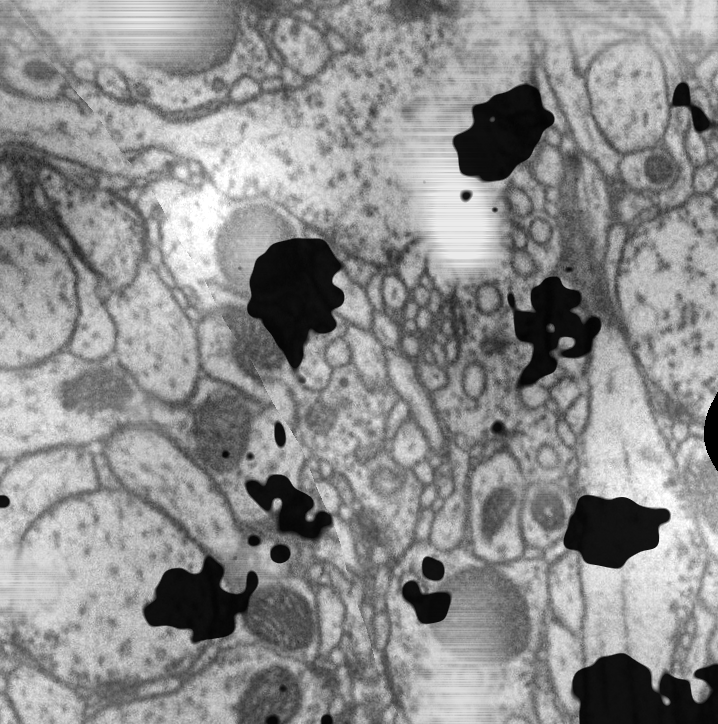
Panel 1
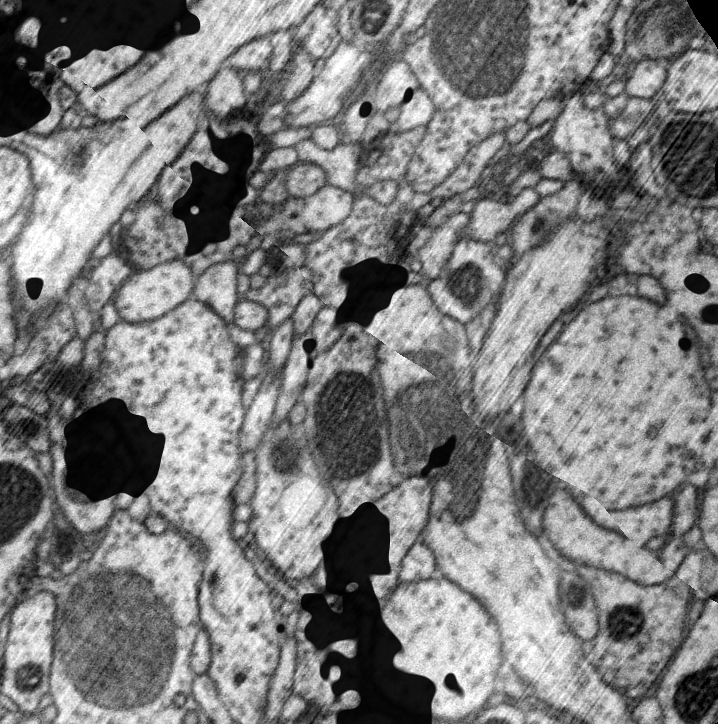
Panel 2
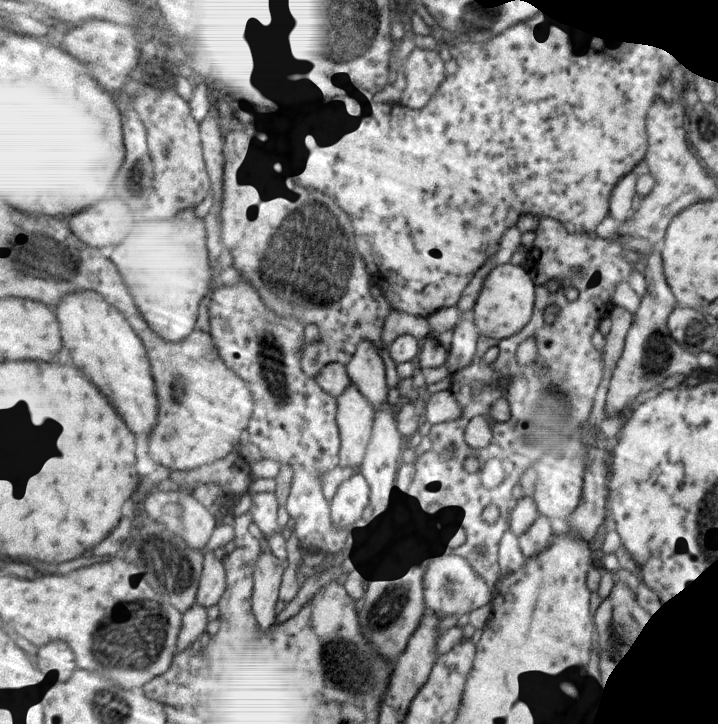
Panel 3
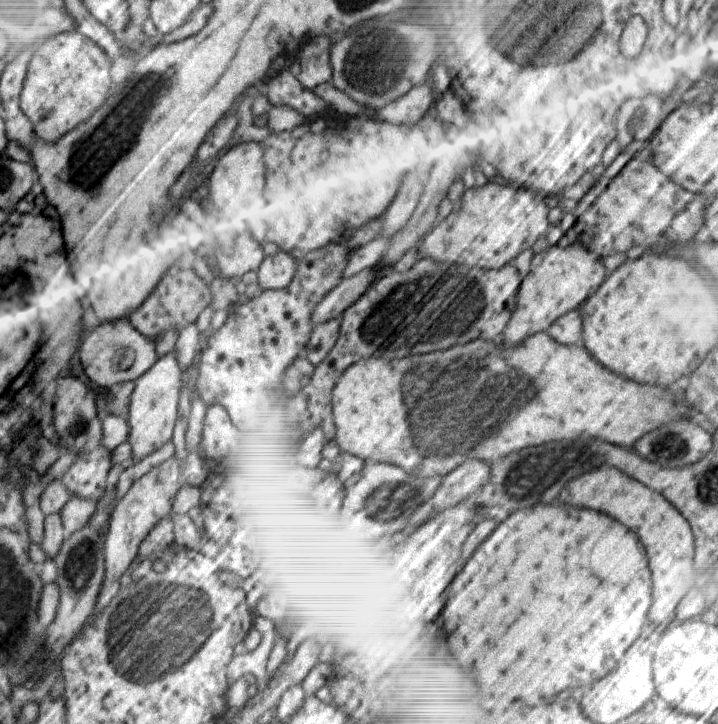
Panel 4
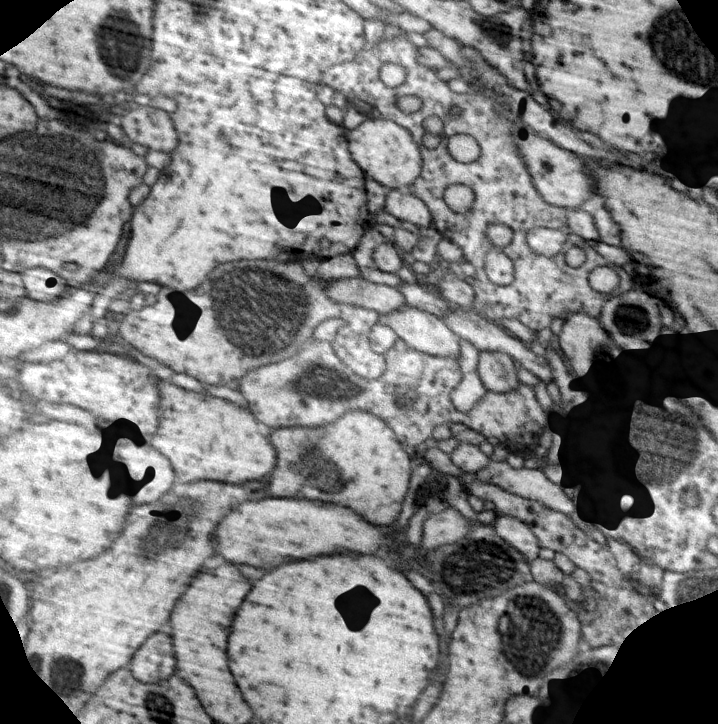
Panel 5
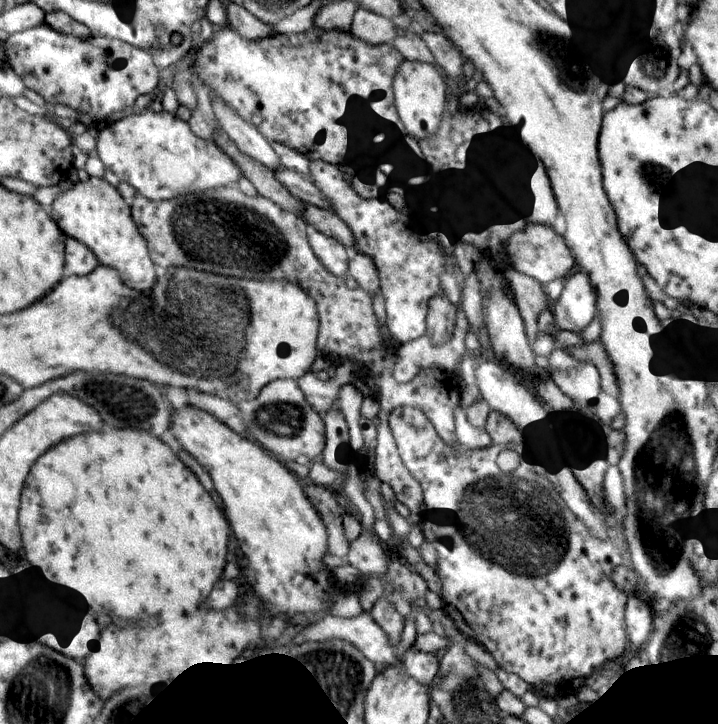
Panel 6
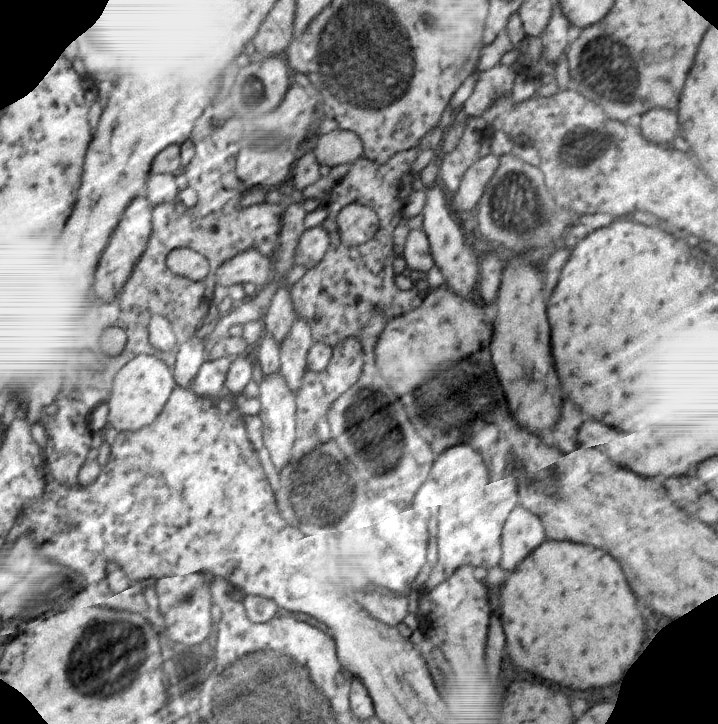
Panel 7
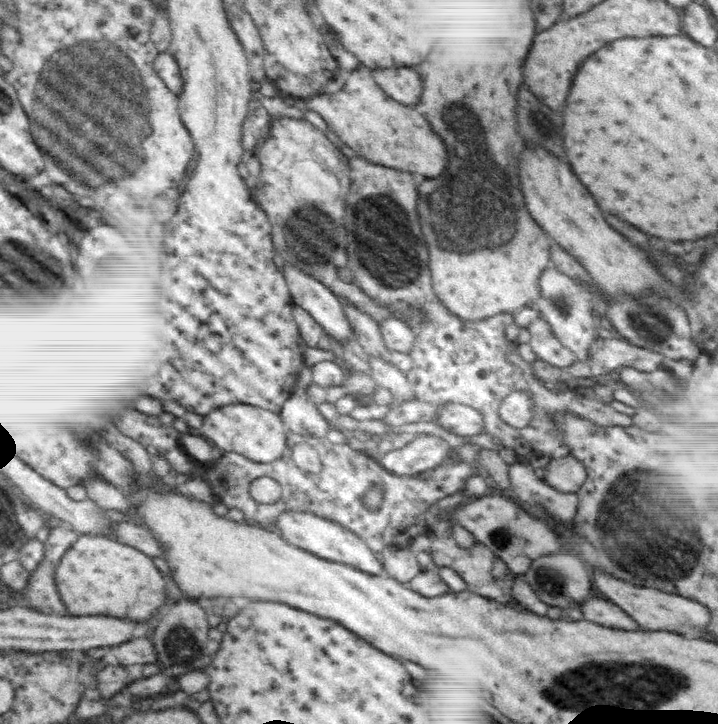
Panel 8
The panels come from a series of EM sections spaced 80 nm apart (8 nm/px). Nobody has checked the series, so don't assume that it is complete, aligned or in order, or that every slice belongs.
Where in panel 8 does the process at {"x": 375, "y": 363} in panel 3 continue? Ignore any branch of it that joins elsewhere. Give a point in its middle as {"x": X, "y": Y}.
{"x": 306, "y": 294}

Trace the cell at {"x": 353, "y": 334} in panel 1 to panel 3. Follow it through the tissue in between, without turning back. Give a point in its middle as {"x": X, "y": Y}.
{"x": 356, "y": 417}

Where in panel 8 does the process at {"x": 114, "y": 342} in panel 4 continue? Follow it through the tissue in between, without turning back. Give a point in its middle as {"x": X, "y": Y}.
{"x": 398, "y": 563}

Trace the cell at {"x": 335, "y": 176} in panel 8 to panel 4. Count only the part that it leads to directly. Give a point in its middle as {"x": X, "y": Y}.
{"x": 488, "y": 226}

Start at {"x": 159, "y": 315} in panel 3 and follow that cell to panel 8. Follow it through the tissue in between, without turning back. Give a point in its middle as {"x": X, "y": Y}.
{"x": 388, "y": 135}

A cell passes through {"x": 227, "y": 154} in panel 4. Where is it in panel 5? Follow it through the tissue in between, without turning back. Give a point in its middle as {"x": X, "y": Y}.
{"x": 383, "y": 148}

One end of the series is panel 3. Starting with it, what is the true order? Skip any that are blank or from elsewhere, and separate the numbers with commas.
3, 5, 1, 7, 8, 2, 6, 4

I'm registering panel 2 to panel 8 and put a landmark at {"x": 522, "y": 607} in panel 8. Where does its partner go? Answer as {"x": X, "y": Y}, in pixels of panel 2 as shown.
{"x": 333, "y": 4}

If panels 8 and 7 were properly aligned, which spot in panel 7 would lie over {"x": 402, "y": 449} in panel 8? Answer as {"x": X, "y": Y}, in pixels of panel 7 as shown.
{"x": 241, "y": 278}

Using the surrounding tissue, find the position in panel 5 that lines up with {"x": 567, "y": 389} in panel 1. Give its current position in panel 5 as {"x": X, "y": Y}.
{"x": 576, "y": 217}

